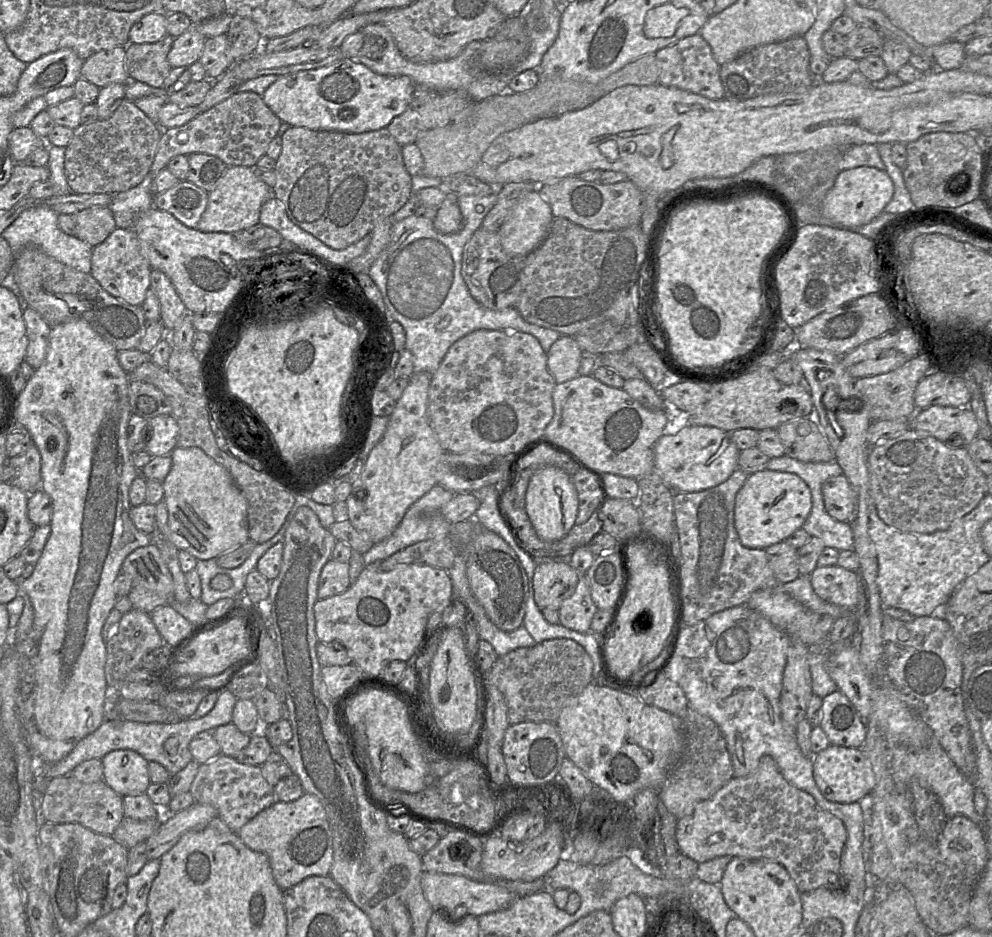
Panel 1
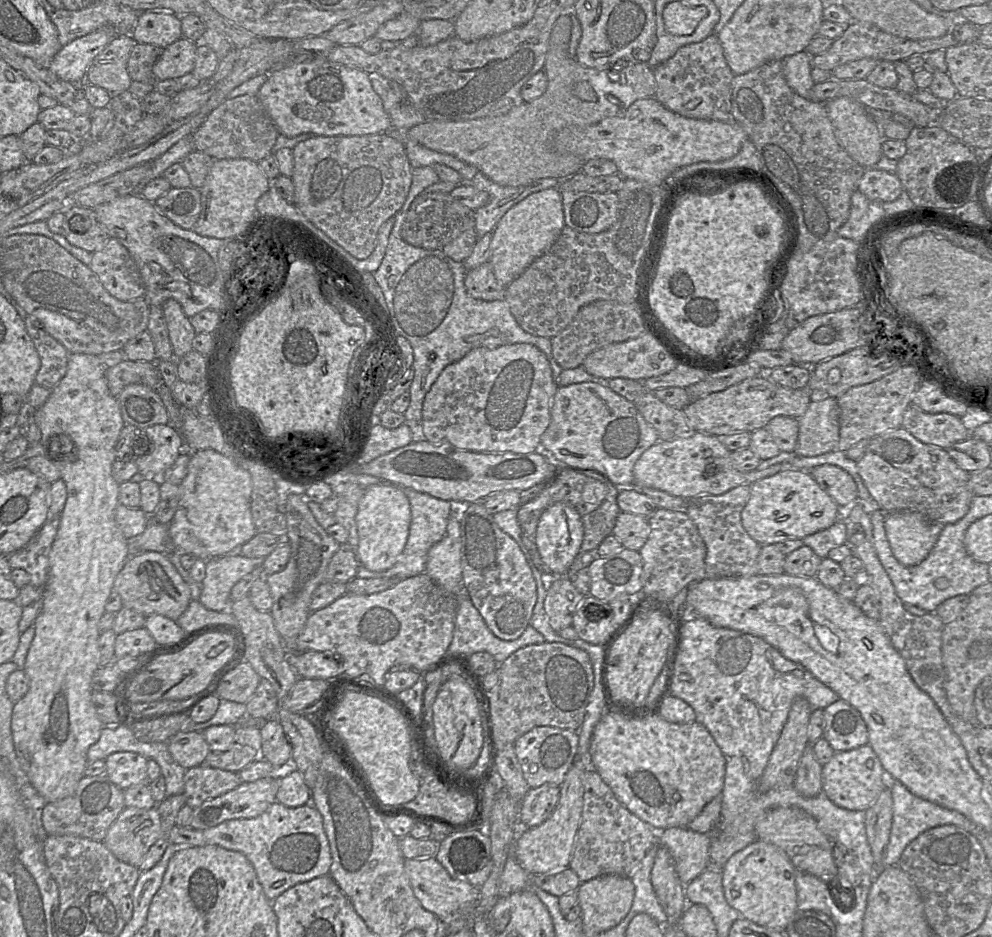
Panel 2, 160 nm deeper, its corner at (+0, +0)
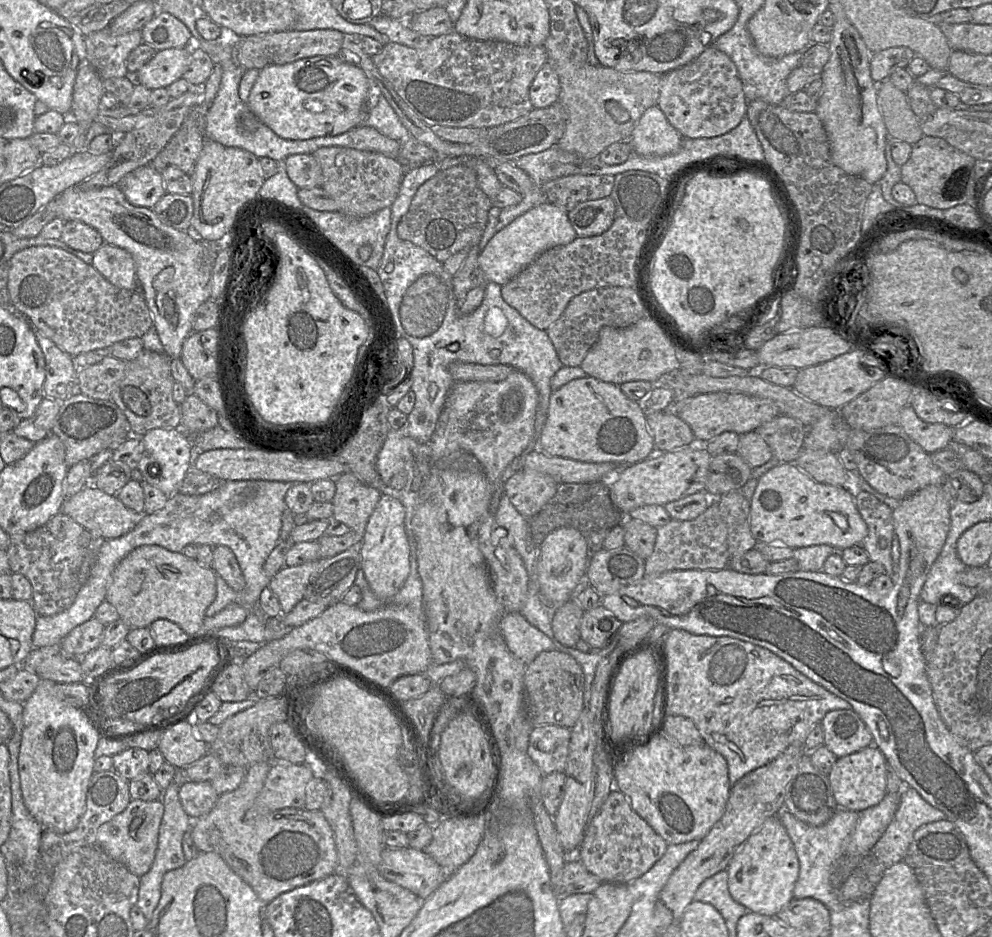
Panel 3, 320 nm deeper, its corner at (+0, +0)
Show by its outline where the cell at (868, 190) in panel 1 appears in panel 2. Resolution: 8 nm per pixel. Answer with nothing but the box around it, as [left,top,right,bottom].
[857,169,903,202]

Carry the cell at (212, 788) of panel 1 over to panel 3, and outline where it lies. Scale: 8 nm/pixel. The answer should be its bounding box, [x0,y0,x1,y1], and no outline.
[179,781,219,818]

